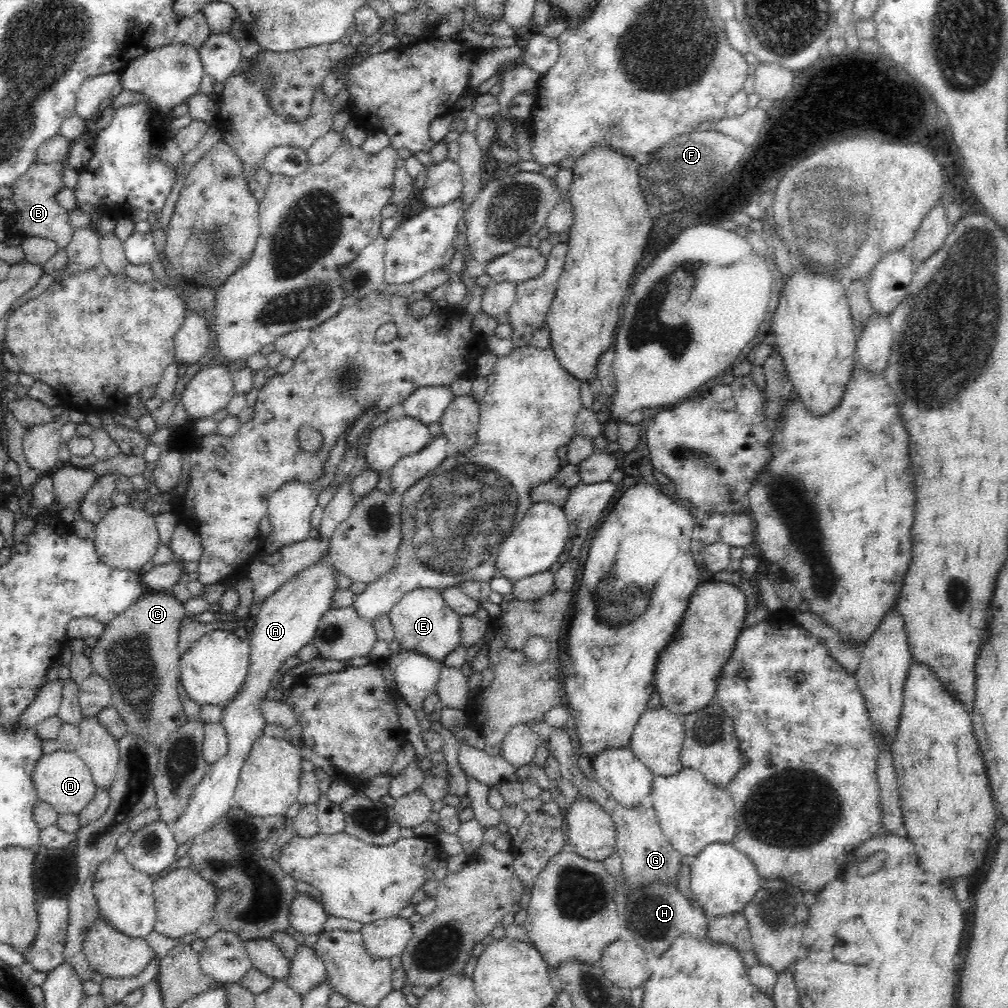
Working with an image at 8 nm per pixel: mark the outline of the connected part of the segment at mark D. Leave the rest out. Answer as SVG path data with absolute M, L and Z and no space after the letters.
M62 749L50 754L42 754L34 770L32 781L38 791L38 798L58 811L58 814L77 815L94 798L96 785L94 784L91 770L86 763L76 754L76 751L68 752Z

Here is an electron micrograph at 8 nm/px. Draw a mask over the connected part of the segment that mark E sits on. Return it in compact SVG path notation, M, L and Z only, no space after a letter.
M432 588L414 589L402 596L388 615L402 651L425 654L447 667L460 668L466 662L466 647L460 642L460 615L446 605L440 591Z

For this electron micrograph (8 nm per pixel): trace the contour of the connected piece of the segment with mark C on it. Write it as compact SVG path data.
M146 589L130 608L104 625L104 630L97 638L97 643L92 647L89 656L93 672L102 675L110 685L113 707L126 722L127 733L142 737L146 743L156 745L158 750L165 743L168 735L180 728L187 720L184 707L176 692L181 658L178 638L180 638L180 624L182 620L188 618L185 610L183 602L176 599L171 591Z

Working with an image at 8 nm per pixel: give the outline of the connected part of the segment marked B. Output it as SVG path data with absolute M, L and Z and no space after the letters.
M36 161L15 183L11 184L13 200L17 207L16 212L7 215L7 236L41 237L56 242L60 250L66 250L66 246L74 236L74 228L69 223L68 210L56 201L56 192L64 188L62 172L66 161L44 163Z

